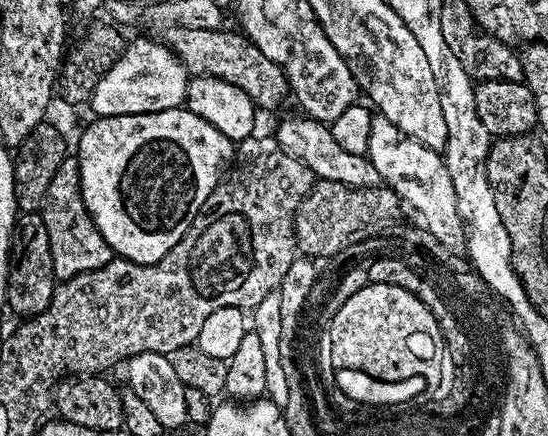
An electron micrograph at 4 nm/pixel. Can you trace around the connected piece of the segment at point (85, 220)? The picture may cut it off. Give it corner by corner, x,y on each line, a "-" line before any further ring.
67,155
60,167
56,167
56,175
52,175
52,183
48,183
48,191
42,200
41,214
44,227
48,227
48,243
52,243
52,267
59,282
84,275
84,271
102,269
109,261
115,260
114,250
104,235
100,235
82,201
82,180
77,156

